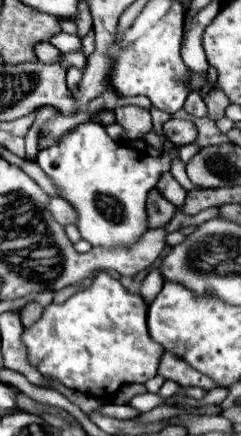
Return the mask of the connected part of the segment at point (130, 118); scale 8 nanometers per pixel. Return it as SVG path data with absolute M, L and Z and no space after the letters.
M125 106L119 108L119 114L115 114L119 120L115 120L117 124L121 124L127 132L127 140L137 142L143 140L147 132L151 132L151 114L147 110L135 108L135 106Z

